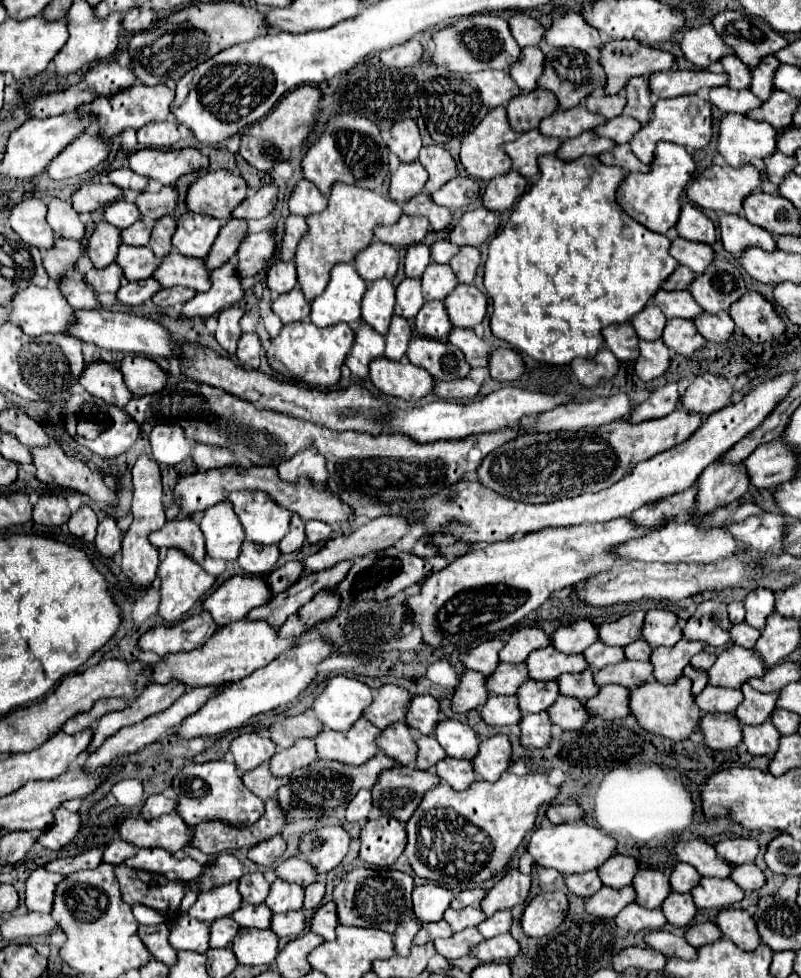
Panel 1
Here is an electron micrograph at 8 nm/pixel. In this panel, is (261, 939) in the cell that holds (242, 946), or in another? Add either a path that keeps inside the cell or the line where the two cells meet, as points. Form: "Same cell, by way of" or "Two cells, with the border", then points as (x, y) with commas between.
Same cell, by way of (253, 943)

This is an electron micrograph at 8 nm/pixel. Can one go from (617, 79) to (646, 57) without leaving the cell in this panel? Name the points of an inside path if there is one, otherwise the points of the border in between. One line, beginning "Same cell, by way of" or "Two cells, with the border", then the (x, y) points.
Same cell, by way of (626, 64)

